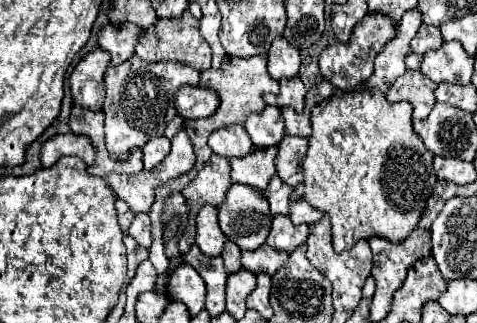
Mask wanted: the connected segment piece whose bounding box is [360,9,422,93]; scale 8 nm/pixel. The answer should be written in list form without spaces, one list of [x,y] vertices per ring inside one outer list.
[[[418,9],[406,11],[406,15],[400,19],[394,37],[384,45],[384,49],[374,59],[374,73],[370,79],[366,79],[360,89],[378,89],[386,93],[390,85],[406,73],[406,55],[410,55],[410,41],[416,35],[416,29],[420,27],[420,13]]]

